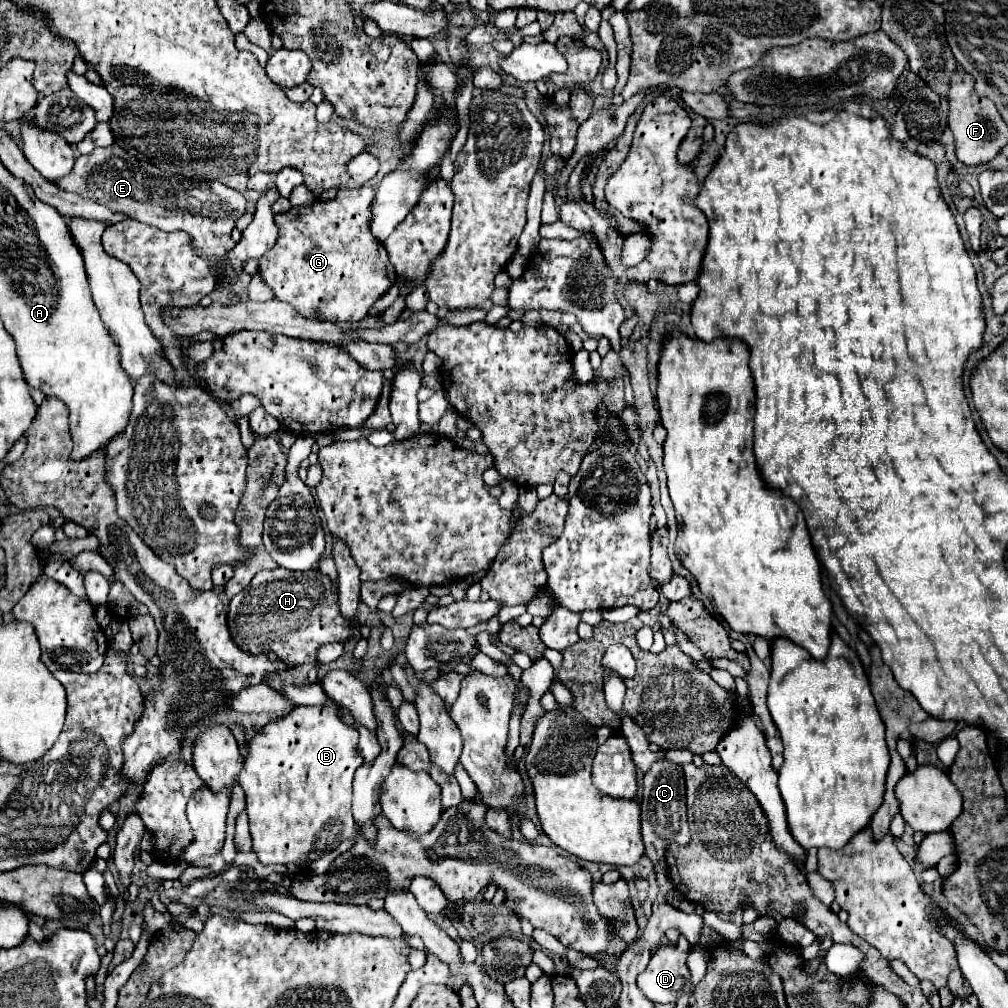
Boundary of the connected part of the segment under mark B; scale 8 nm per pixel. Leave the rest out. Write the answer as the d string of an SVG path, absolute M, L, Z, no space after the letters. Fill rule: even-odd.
M325 702L321 706L295 706L285 718L279 718L275 722L265 724L251 738L249 756L247 756L247 760L243 764L241 774L239 774L239 784L241 784L241 788L243 788L245 796L247 796L247 812L249 812L249 828L251 828L251 836L253 836L253 852L259 856L259 860L263 864L291 864L291 862L303 864L303 862L311 860L315 854L335 850L345 838L353 836L355 820L351 816L351 782L353 782L355 770L363 764L357 742L359 742L359 732L341 720L341 716L337 712L337 704L333 704L333 702Z

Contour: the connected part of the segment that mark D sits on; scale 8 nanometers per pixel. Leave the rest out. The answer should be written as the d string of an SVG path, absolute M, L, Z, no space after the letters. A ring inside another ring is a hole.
M679 936L677 944L663 944L651 956L649 966L637 976L637 986L651 1002L677 1002L691 990L691 976L685 966L689 942Z

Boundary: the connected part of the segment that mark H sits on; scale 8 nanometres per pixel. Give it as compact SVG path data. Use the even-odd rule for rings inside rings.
M283 568L259 572L229 604L229 634L241 650L281 660L287 668L315 664L317 650L323 644L345 642L353 636L355 626L359 626L357 618L347 620L341 616L337 600L335 584L317 568L309 572L289 572Z

